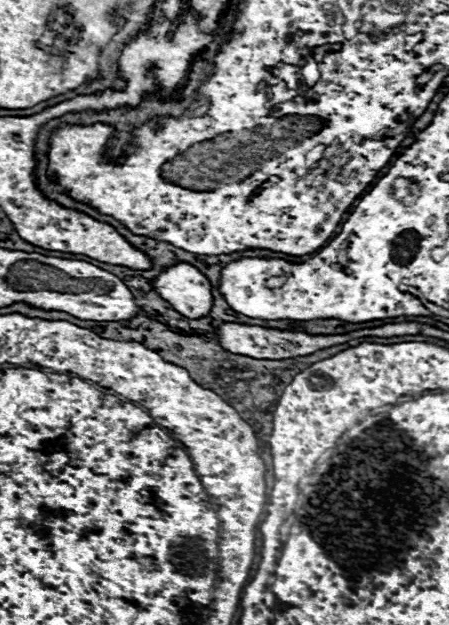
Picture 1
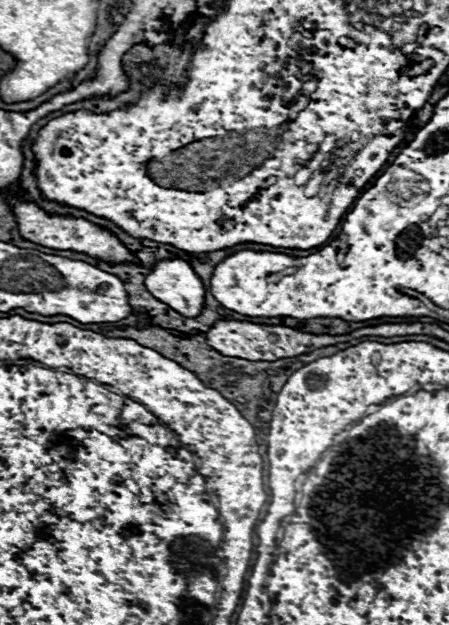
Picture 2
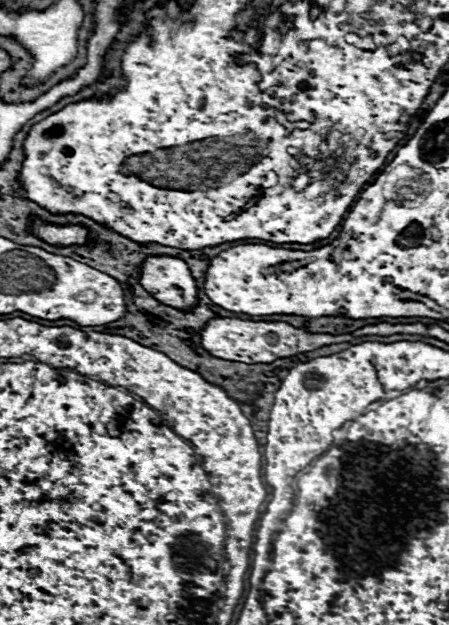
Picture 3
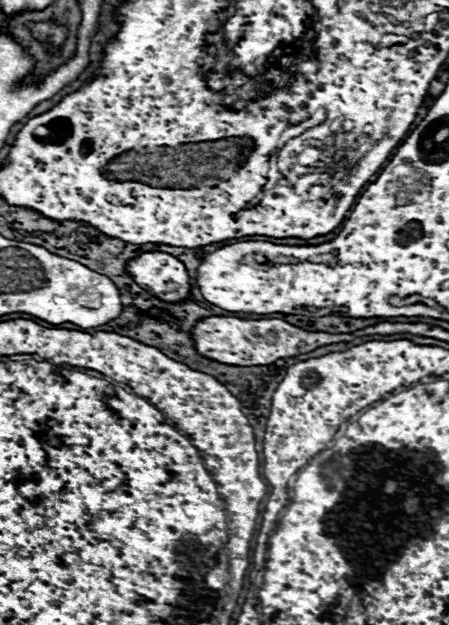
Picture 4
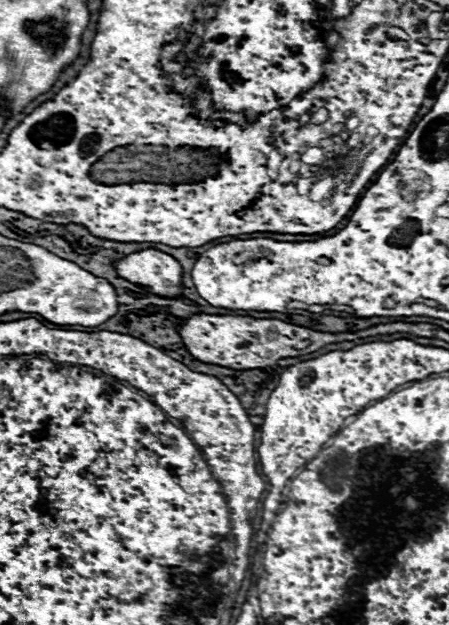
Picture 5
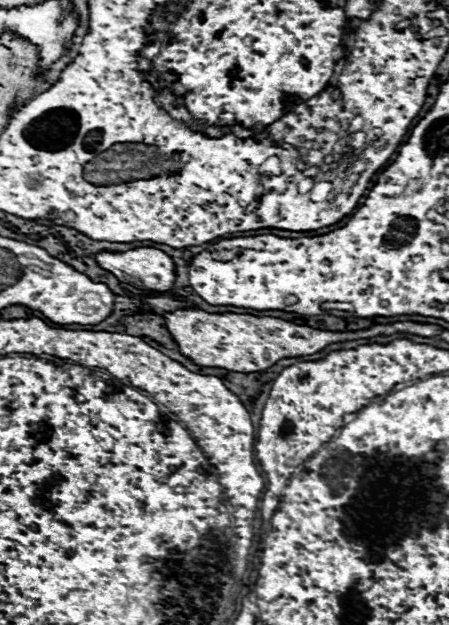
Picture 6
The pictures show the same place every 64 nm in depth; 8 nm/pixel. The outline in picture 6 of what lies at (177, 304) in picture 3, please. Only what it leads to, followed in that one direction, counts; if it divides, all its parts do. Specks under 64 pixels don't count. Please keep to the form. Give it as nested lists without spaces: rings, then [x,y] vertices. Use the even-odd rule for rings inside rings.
[[[136,248],[128,252],[98,252],[98,264],[120,282],[142,290],[170,292],[176,282],[174,260],[158,248]]]

